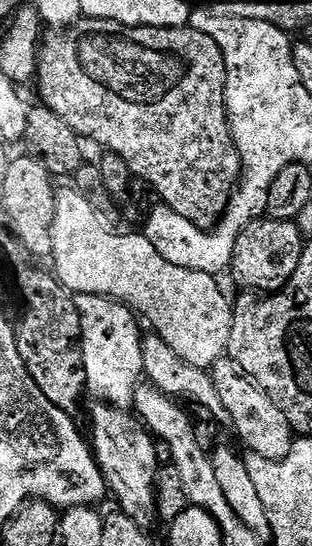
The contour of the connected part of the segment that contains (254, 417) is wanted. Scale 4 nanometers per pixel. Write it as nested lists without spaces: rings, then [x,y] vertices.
[[[233,359],[218,360],[211,365],[209,371],[213,386],[217,386],[217,395],[221,397],[225,410],[229,410],[230,427],[235,428],[236,434],[243,439],[244,446],[248,448],[246,451],[270,460],[283,460],[293,443],[293,429],[285,414],[273,402],[273,398],[269,398],[269,394],[265,394]]]

